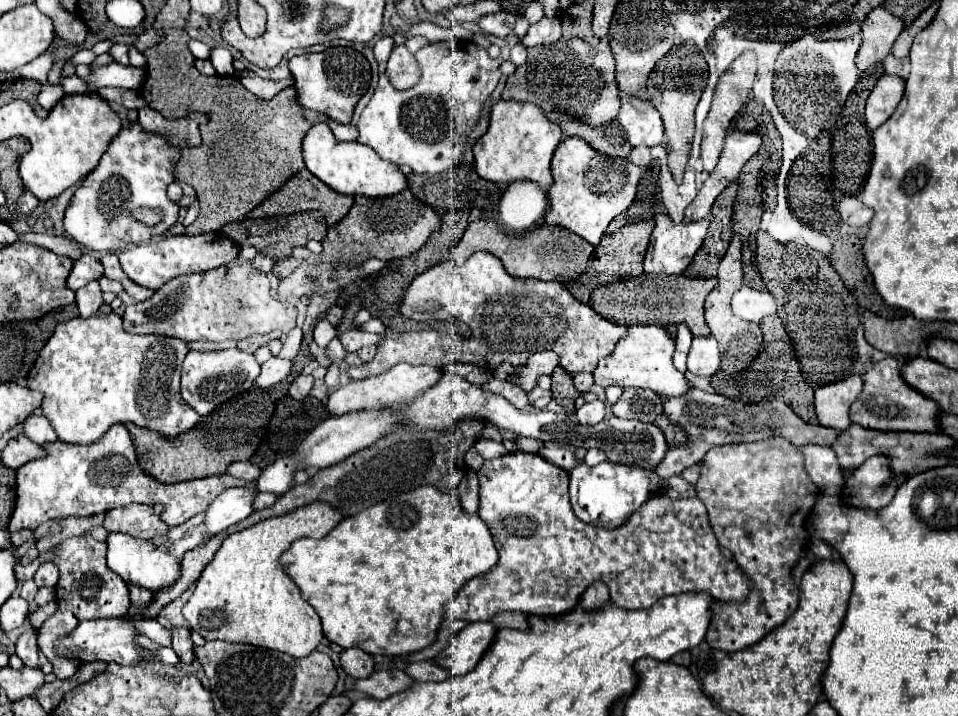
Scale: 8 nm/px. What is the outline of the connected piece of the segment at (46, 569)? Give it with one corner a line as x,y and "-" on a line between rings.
51,562
41,564
41,566
39,566
39,570
35,572
33,580
35,580
35,584
37,584
39,588
43,588
43,586
55,586
55,584
57,584
57,580
59,580
57,566
53,566

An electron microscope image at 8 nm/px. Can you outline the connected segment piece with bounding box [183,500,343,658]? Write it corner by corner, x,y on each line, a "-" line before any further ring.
317,500
227,536
215,558
199,576
189,602
183,606
183,616
191,624
191,630
199,632
205,640
245,642
279,650
293,658
307,656
323,640
321,620
303,600
279,558
289,550
291,542
305,536
323,538
341,520
343,514
337,508

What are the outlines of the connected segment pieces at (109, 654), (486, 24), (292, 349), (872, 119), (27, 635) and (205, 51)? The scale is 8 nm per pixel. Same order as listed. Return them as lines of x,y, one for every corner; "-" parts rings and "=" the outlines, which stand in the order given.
103,618
103,620
89,620
89,622
81,622
81,626
77,626
77,630
73,630
73,634
69,634
69,638
63,638
61,642
57,642
57,652
65,654
65,656
75,656
79,658
83,664
85,662
93,662
93,660
103,660
103,662
117,662
117,664
137,664
141,662
155,662
159,660
161,664
171,664
177,666
179,658
171,648
157,648
157,650
149,650
145,646
141,646
137,642
139,632
135,630
133,622
127,618
=
509,12
489,14
489,16
481,18
481,22
479,22
479,28
481,28
485,34
497,36
497,38
507,38
507,36
511,34
513,26
515,26
515,16
509,14
=
297,326
287,334
283,347
278,354
279,358
285,358
285,360
294,359
301,348
302,341
303,330
=
883,74
865,100
865,122
869,130
879,128
897,108
905,92
905,80
895,74
=
35,630
23,632
19,636
19,640
17,640
17,656
23,660
25,666
39,668
39,648
37,648
=
189,40
189,50
191,50
191,54
193,54
195,58
201,58
201,60
207,60
213,48
211,48
209,44
201,42
201,40

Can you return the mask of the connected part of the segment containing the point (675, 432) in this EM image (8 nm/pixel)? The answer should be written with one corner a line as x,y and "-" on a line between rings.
661,414
657,416
657,428
665,434
665,442
667,442
667,448
679,448
679,446
685,446
689,442
689,436
687,432
683,430
683,426
679,426
677,422
669,420
667,414

